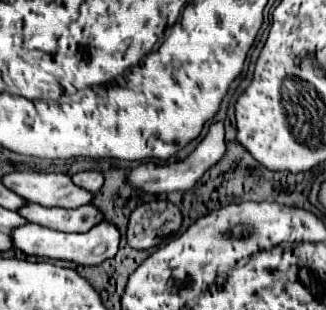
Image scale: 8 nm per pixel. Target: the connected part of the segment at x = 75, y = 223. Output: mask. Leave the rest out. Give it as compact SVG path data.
M28 203L18 213L30 223L38 223L66 233L86 233L90 227L102 221L102 211L98 211L94 205L84 205L78 209L60 209Z

